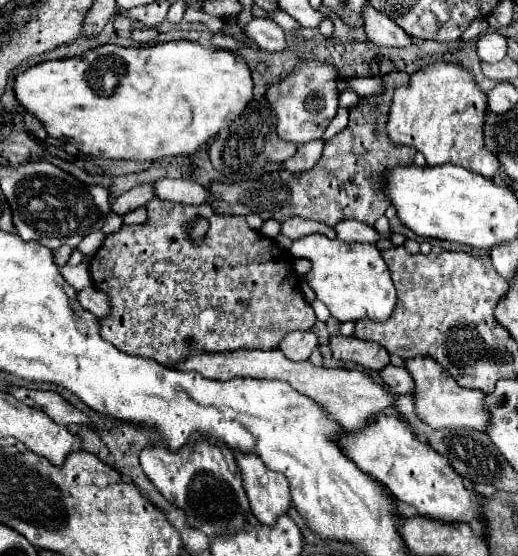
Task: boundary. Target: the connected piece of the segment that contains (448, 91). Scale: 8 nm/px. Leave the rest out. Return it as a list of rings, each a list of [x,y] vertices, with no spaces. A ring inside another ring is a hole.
[[[434,61],[410,75],[406,87],[394,91],[390,107],[388,135],[398,145],[412,145],[424,153],[426,163],[462,165],[468,171],[492,177],[498,171],[496,155],[484,147],[484,115],[488,111],[486,93],[476,85],[472,73],[456,63]]]

